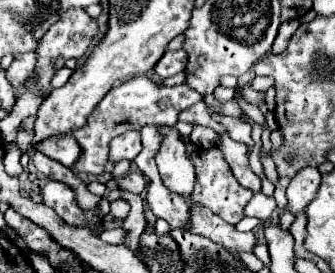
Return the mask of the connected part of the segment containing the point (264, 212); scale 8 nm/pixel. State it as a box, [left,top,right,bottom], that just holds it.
[244,191,277,222]

